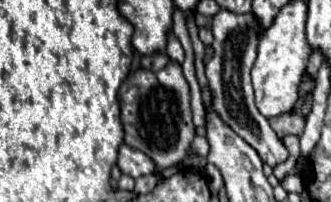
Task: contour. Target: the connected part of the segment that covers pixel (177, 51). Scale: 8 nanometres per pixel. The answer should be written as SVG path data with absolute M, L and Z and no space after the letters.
M173 32L167 34L167 54L169 54L171 60L175 60L179 64L185 58L185 52L183 52L183 48L181 48L181 44L179 44L179 40L177 40L177 36Z

